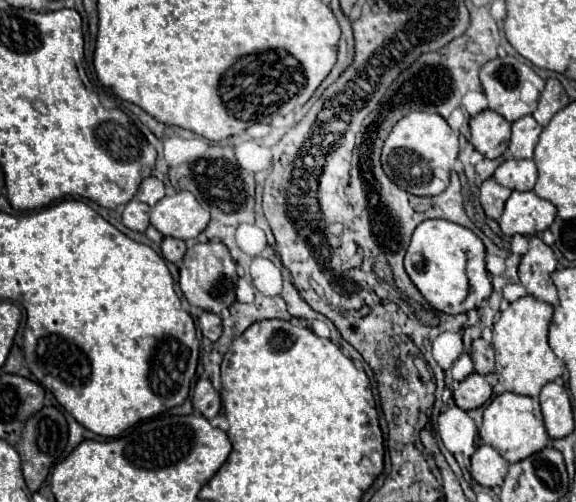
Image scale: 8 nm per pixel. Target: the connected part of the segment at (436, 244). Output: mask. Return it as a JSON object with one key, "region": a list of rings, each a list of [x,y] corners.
{"region":[[[424,220],[412,234],[404,268],[420,294],[436,310],[462,314],[478,308],[492,294],[492,282],[484,258],[484,242],[472,230],[450,220]]]}

